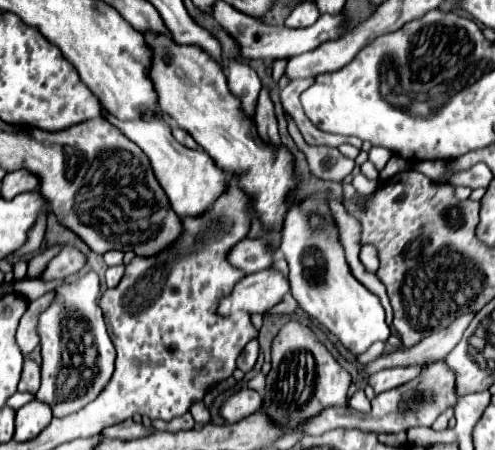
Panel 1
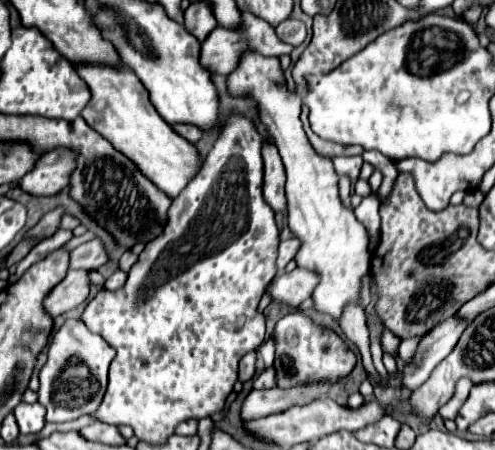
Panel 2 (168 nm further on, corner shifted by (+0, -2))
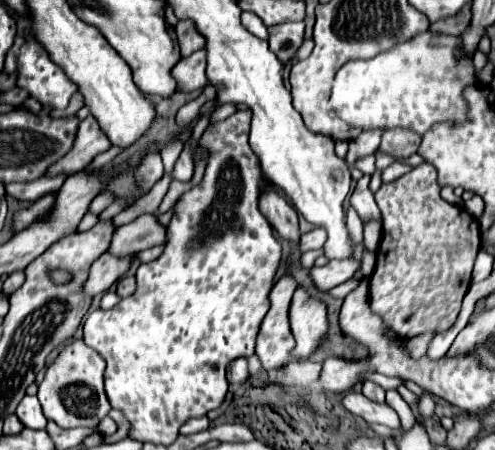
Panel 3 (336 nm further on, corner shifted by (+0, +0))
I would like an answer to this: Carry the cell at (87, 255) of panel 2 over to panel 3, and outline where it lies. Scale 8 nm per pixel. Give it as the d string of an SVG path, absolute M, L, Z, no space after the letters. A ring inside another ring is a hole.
M139 215L129 225L115 229L107 253L115 257L127 257L163 243L165 243L165 227L161 227L153 215Z

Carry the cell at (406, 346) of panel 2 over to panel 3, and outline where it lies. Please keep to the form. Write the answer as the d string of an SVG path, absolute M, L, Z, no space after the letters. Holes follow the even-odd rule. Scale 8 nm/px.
M425 331L425 333L417 335L417 337L407 339L407 341L405 341L405 351L407 351L407 355L409 355L411 359L423 359L423 357L427 355L427 347L429 347L429 343L431 343L433 337L435 337L435 333Z

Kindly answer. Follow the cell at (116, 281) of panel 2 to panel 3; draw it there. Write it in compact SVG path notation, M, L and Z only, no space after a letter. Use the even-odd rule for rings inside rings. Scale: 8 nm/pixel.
M129 273L129 275L125 275L117 281L117 295L119 297L125 297L125 295L133 293L133 289L135 289L135 275L133 273Z

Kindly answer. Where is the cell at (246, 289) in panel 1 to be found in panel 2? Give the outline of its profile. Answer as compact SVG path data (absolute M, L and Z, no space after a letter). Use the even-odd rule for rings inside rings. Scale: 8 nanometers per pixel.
M297 267L291 273L275 275L269 289L273 301L281 301L287 305L301 305L305 299L309 299L313 287L317 287L317 273Z

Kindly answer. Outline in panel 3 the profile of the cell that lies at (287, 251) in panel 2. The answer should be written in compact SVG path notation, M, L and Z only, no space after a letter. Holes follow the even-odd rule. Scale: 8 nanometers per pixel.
M313 229L309 233L303 233L299 239L299 251L311 251L311 249L321 249L321 245L325 243L325 233L321 233L321 229Z

